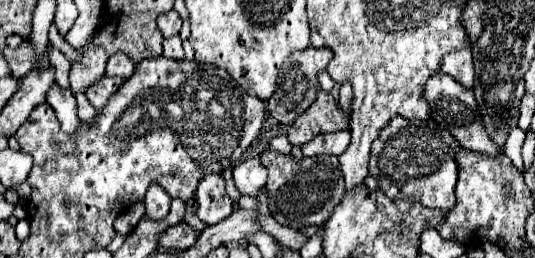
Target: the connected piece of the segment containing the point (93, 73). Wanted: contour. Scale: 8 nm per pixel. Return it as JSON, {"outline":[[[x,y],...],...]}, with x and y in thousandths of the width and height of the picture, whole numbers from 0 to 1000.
{"outline":[[[168,163],[146,209],[153,233],[150,248],[138,248],[131,271],[135,357],[157,357],[157,341],[164,341],[172,318],[191,302],[202,233],[202,209],[187,194],[187,178],[172,178],[168,194]]]}

